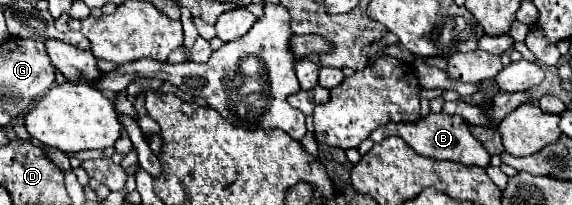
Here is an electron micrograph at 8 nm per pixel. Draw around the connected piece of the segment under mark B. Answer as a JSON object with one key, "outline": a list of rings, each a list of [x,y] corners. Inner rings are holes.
{"outline":[[[430,113],[428,117],[416,121],[416,123],[388,123],[386,127],[380,127],[378,131],[372,133],[374,141],[380,141],[388,135],[398,135],[402,137],[416,153],[430,157],[430,159],[448,159],[456,161],[462,165],[478,165],[478,167],[488,167],[490,165],[490,153],[484,149],[484,145],[472,137],[468,131],[468,123],[460,115],[446,115],[446,113]]]}

